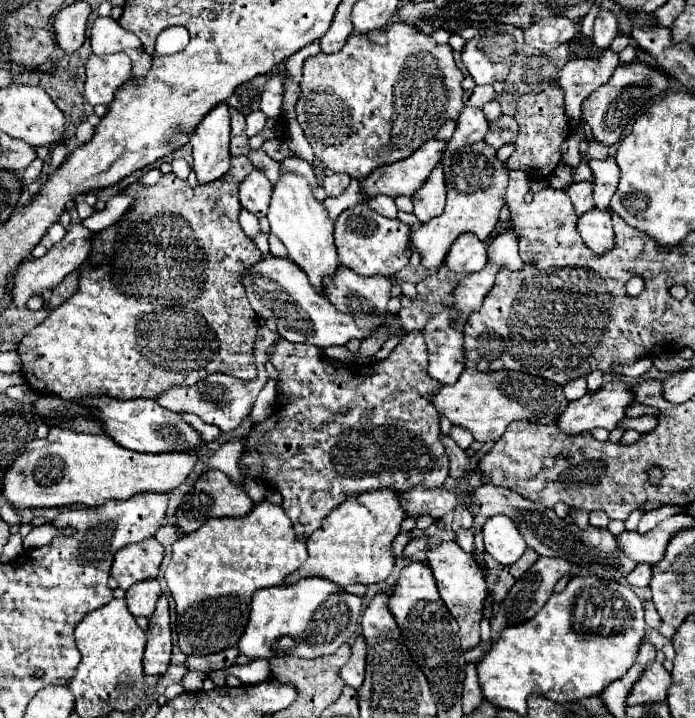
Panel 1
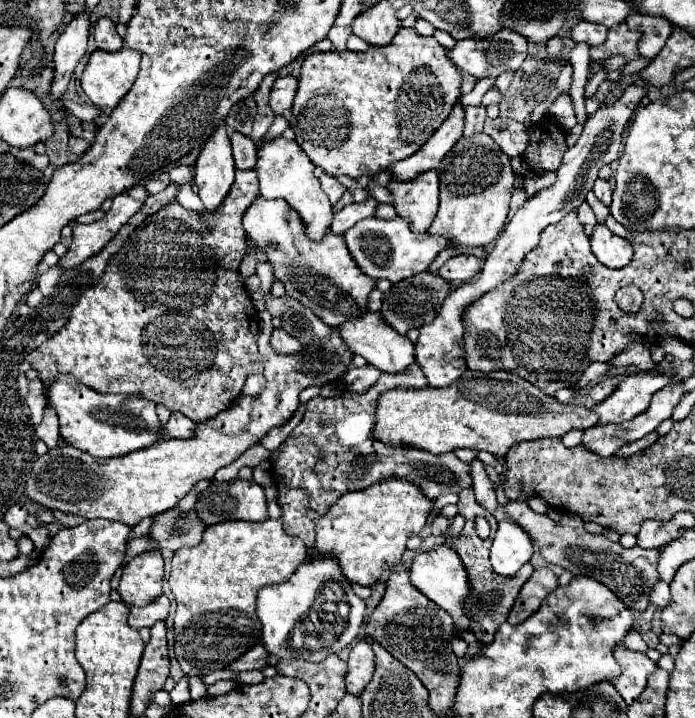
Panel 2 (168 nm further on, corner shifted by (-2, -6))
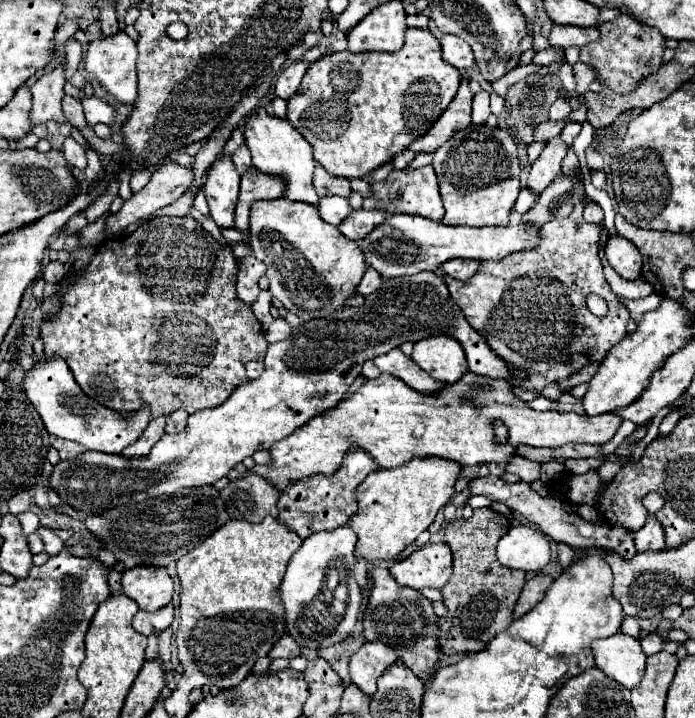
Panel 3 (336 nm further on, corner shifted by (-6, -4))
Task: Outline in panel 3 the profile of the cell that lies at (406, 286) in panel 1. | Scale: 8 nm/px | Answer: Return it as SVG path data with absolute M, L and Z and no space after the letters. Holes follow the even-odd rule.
M368 266L368 268L366 268L366 274L364 274L362 282L360 282L360 286L356 288L356 294L358 294L358 296L368 296L368 294L376 292L376 290L380 288L380 284L382 284L382 276Z

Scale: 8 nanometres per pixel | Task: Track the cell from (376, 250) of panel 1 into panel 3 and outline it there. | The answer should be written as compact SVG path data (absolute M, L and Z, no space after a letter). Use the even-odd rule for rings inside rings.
M394 214L394 216L386 216L384 224L380 224L378 228L374 228L372 234L368 234L368 238L362 240L362 250L366 256L366 262L380 272L384 278L394 278L394 276L404 276L404 274L418 274L418 272L432 272L436 270L440 264L452 260L452 258L470 258L470 260L502 260L508 254L520 252L520 250L532 250L540 244L540 228L534 224L526 224L526 222L518 222L518 224L510 224L510 226L488 226L488 228L470 228L470 226L446 226L442 222L432 222L428 218L416 218L410 214Z

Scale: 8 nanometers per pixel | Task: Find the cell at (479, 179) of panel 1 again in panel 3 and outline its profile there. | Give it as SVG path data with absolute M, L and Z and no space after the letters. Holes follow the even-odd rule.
M470 124L434 152L432 166L446 208L442 224L508 226L510 210L520 192L520 160L510 130L492 128L488 124Z

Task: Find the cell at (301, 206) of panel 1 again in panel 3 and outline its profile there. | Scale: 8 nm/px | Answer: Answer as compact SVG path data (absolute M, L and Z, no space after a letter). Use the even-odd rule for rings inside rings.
M256 108L254 116L244 122L244 142L250 148L252 164L268 174L278 174L286 182L286 198L316 204L318 196L312 186L312 172L316 160L312 156L312 146L302 138L302 134L286 120L270 114L266 108Z

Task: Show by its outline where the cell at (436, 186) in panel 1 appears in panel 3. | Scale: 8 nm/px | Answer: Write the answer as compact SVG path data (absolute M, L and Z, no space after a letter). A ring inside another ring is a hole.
M432 166L414 168L414 170L394 170L388 174L386 180L370 182L372 196L364 198L362 208L364 210L384 210L388 214L418 214L424 218L430 218L434 222L440 222L444 216L442 198L438 192L438 180L432 170Z

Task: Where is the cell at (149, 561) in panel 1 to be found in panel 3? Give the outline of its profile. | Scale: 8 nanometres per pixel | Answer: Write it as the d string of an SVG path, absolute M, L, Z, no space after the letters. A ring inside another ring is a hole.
M136 566L122 574L122 590L146 612L156 612L170 604L174 582L166 568Z

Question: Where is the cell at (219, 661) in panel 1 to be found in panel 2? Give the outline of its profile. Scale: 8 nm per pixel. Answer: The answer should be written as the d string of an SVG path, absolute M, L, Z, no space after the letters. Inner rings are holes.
M256 644L256 648L250 648L248 652L244 652L244 656L240 656L240 660L234 660L232 664L228 664L228 670L234 672L244 672L244 670L262 670L268 662L268 652L264 646Z

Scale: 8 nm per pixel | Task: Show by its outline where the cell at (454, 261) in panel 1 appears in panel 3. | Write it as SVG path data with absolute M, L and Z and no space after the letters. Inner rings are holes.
M452 260L452 262L444 262L442 270L444 274L448 274L450 278L456 278L456 280L468 280L476 274L480 262L476 260Z

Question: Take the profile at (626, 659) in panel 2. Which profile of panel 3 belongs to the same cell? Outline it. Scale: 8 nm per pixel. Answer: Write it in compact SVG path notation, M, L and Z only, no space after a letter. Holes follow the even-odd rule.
M622 632L592 642L594 662L606 676L620 682L628 690L640 684L644 676L646 654L640 648L640 642ZM614 650L614 652L612 652Z

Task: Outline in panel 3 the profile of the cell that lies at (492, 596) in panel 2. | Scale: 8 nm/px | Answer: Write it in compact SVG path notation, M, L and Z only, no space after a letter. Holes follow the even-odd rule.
M478 508L468 520L448 522L444 534L446 544L452 550L454 566L452 578L440 590L442 602L448 610L444 618L436 620L436 626L440 630L438 646L442 654L480 652L488 646L492 638L496 638L498 632L506 630L512 622L512 610L522 592L524 580L514 580L510 568L502 566L496 558L497 543L504 536L504 532L508 532L508 528L510 518L494 512L492 508Z

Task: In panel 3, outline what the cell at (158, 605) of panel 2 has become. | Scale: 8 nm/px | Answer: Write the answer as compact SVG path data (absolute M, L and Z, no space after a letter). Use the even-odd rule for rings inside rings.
M168 604L164 608L160 608L158 612L144 612L138 610L138 614L134 616L134 628L142 634L142 636L152 636L158 632L164 632L174 618L174 606Z

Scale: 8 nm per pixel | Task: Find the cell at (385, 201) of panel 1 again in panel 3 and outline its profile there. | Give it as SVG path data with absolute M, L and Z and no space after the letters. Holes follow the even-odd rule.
M340 196L320 198L320 202L318 202L316 208L318 208L318 212L320 212L320 218L324 218L324 222L336 224L336 226L350 214L348 198L340 198Z

